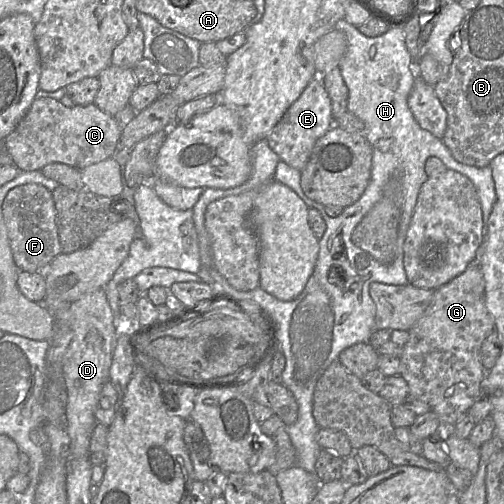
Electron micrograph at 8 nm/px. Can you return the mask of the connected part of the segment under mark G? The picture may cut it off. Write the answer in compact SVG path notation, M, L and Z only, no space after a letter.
M480 258L474 260L465 271L452 279L450 282L437 288L433 292L432 303L427 311L418 319L418 321L408 331L409 338L405 345L402 347L402 354L400 356L400 376L405 379L409 386L410 396L422 400L429 404L431 412L435 413L442 424L454 427L461 419L467 416L469 409L474 404L475 400L483 389L483 380L487 373L480 362L480 350L484 340L493 332L494 322L485 305L485 283L479 267Z

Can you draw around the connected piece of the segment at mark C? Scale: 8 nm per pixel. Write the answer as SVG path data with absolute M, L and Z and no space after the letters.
M36 97L15 129L3 141L13 164L20 171L41 171L51 163L62 163L82 170L114 156L121 129L117 119L100 110L95 103L66 107L51 97Z

